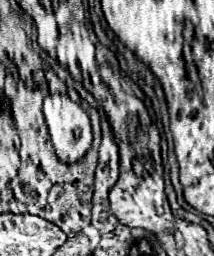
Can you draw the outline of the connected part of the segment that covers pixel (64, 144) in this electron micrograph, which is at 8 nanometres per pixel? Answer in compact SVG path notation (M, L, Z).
M68 95L44 97L44 119L54 153L62 163L80 161L92 143L90 117Z

